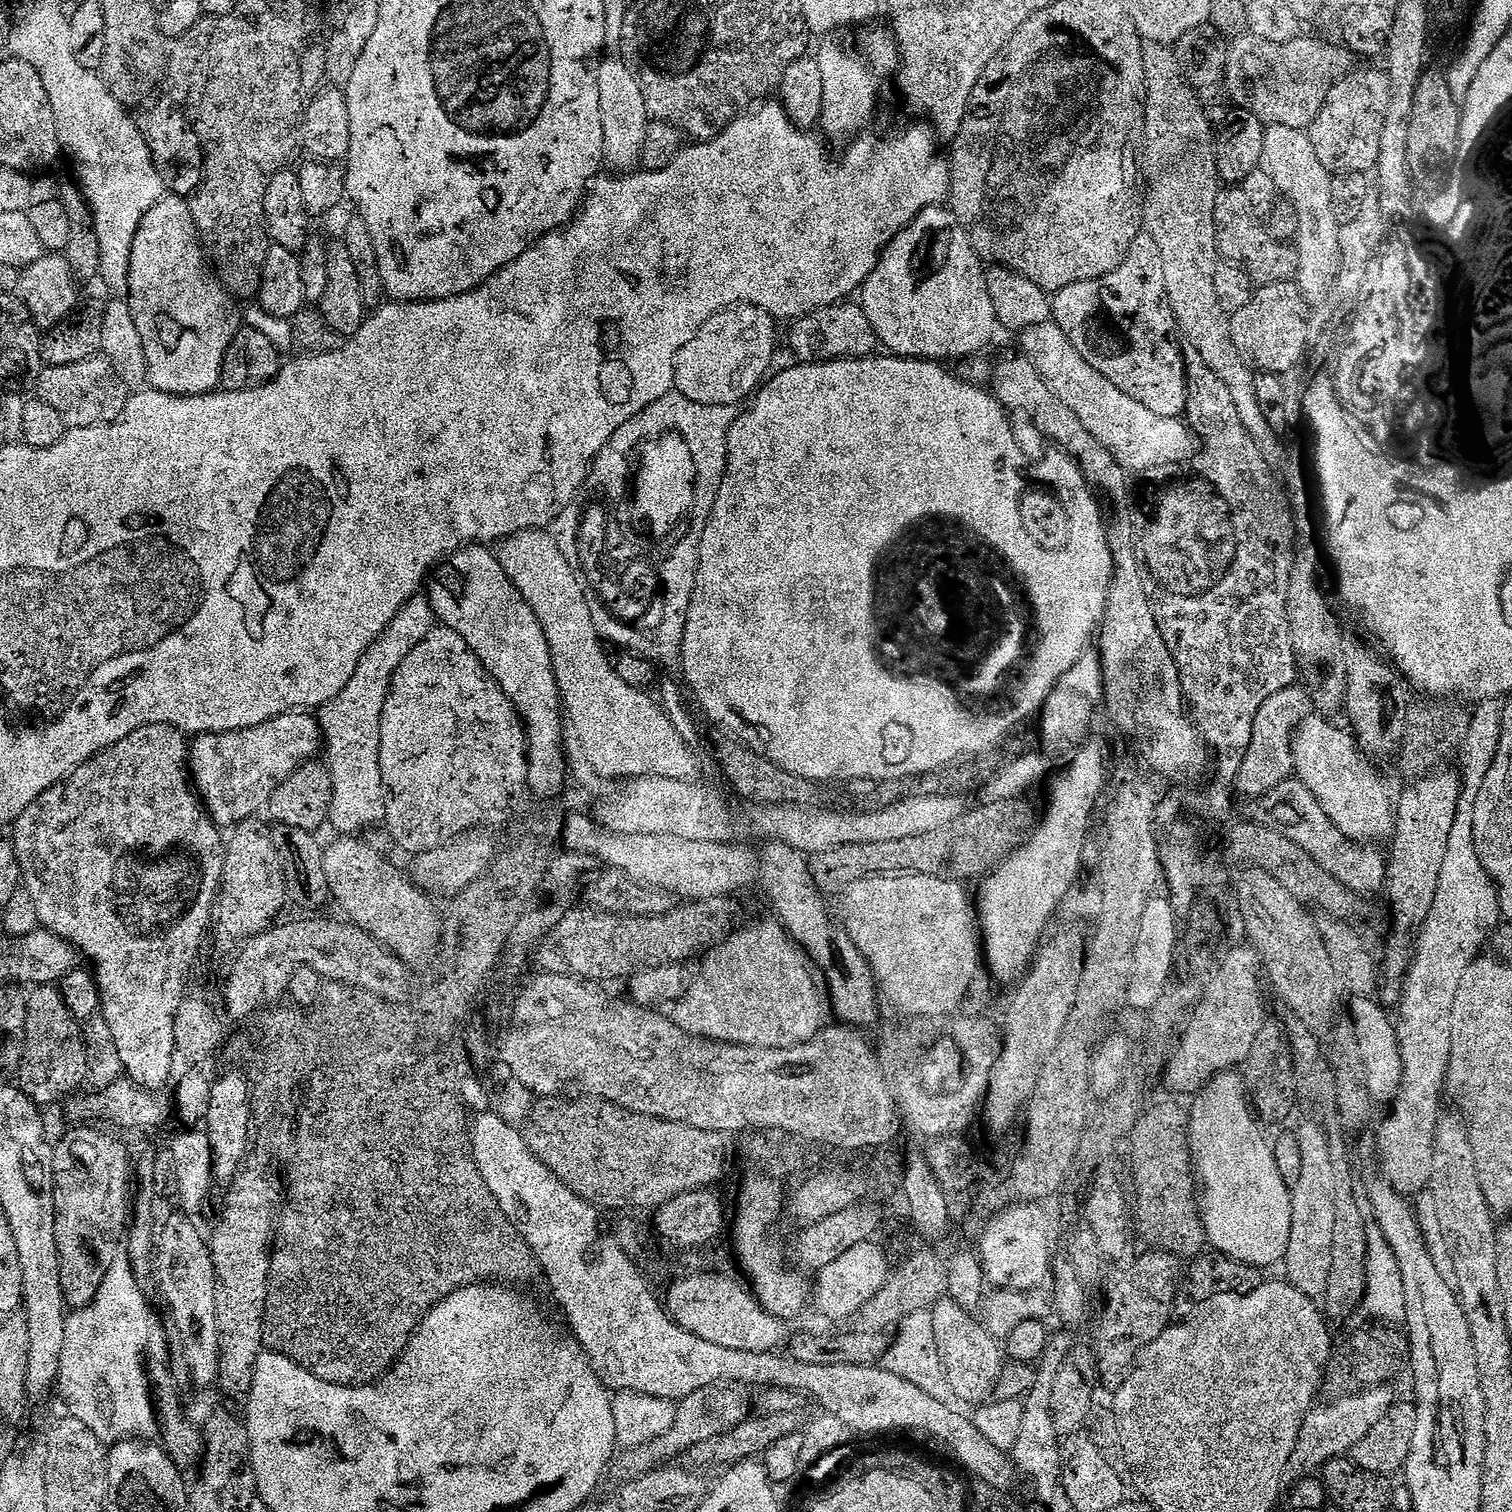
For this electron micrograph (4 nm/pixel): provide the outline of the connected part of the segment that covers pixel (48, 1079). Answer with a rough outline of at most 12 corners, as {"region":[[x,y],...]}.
{"region":[[56,986],[28,996],[18,1087],[37,1106],[89,1079],[85,1029]]}

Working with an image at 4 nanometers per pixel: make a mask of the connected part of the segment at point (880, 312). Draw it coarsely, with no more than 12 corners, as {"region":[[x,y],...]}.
{"region":[[919,212],[858,296],[889,353],[972,356],[998,325],[985,261]]}

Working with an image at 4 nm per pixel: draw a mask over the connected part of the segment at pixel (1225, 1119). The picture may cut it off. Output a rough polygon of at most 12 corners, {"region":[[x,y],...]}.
{"region":[[1246,1080],[1195,1097],[1188,1139],[1217,1253],[1283,1261],[1292,1194]]}

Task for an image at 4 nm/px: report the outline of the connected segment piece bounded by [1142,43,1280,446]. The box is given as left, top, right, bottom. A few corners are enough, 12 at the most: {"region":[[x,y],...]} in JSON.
{"region":[[1144,50],[1143,227],[1181,333],[1257,446],[1257,369],[1218,302],[1217,133],[1175,51]]}

